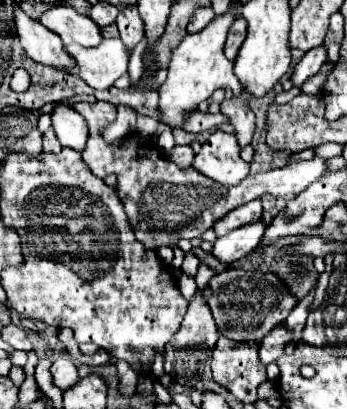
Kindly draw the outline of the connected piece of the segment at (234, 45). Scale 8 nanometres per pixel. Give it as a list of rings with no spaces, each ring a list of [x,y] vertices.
[[[237,17],[229,29],[229,35],[227,35],[227,41],[225,41],[225,55],[229,61],[235,61],[237,53],[239,53],[239,47],[243,45],[243,37],[247,35],[247,25],[245,25],[245,19],[243,17]]]

